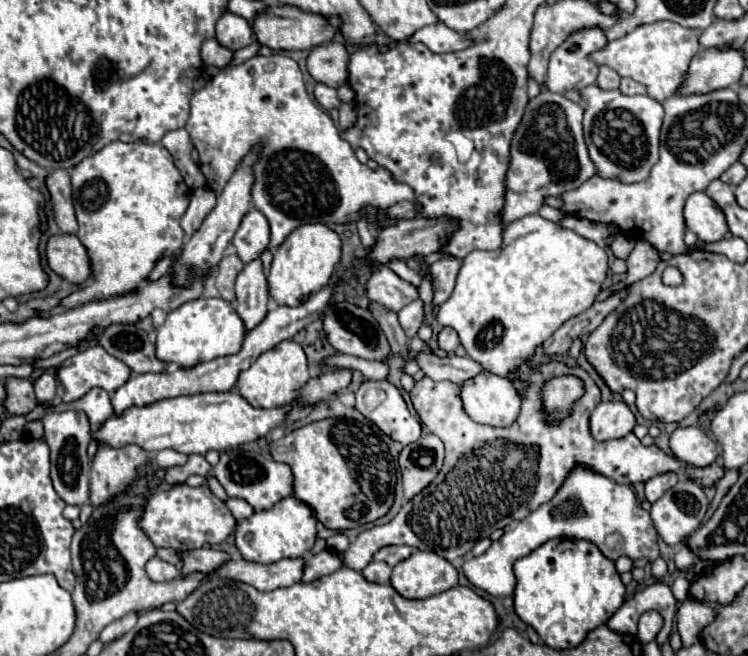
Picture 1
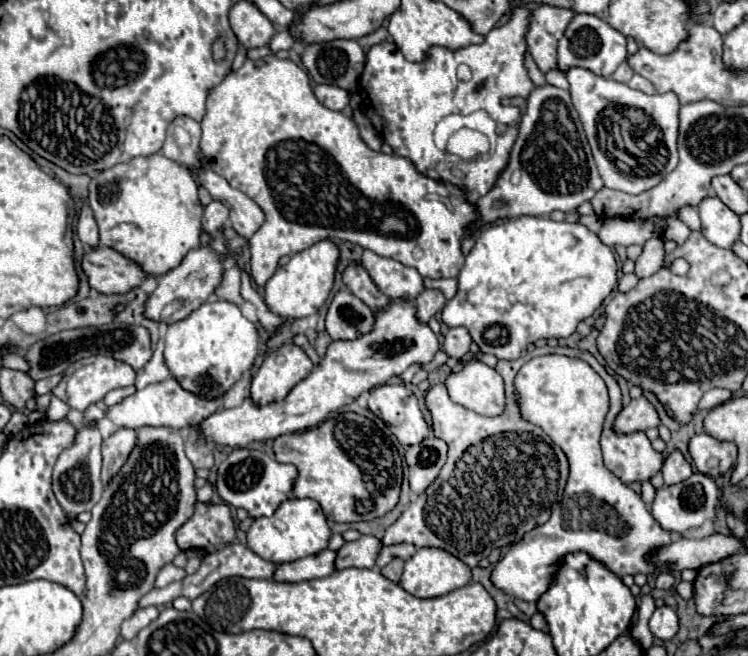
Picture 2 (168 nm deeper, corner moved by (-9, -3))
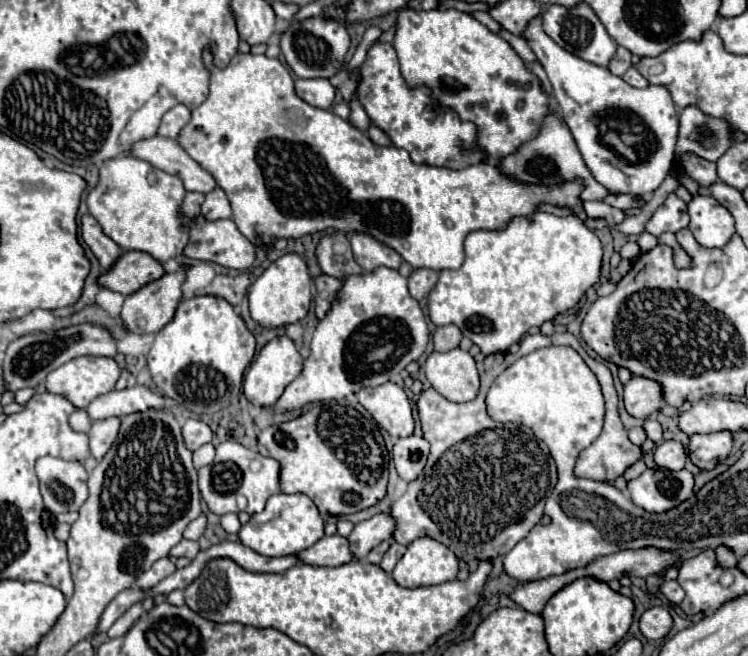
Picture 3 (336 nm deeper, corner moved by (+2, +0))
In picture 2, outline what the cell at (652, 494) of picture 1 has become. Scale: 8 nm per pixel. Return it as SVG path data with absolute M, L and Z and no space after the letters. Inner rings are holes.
M673 450L665 462L663 462L663 478L665 484L677 484L681 480L687 480L693 474L691 464L685 460L685 456L679 450Z

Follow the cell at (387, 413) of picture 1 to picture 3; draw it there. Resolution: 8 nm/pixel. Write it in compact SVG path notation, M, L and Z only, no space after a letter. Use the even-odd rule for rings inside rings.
M382 383L378 387L364 387L358 393L358 401L374 417L374 421L378 423L378 427L386 429L392 437L408 437L408 435L412 435L412 431L414 431L414 419L412 419L410 401L408 401L404 389L398 387L396 383Z

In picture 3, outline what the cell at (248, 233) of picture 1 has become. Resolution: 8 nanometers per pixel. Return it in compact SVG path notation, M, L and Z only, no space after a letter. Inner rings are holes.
M156 135L148 141L138 141L130 149L130 155L144 159L166 173L178 175L186 191L196 191L206 195L218 187L214 177L206 169L202 169L188 153L184 153L184 149L174 139Z

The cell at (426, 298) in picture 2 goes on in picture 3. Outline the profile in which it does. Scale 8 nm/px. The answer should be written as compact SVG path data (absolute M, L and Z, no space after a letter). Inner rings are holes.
M416 269L416 271L408 277L410 295L412 295L416 301L428 297L428 293L436 287L436 281L438 281L438 273L436 273L436 271Z

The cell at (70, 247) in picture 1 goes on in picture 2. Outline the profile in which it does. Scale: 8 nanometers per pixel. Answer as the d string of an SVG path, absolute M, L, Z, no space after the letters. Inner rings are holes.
M99 246L85 254L83 270L89 286L101 294L127 294L147 278L143 268L113 248Z

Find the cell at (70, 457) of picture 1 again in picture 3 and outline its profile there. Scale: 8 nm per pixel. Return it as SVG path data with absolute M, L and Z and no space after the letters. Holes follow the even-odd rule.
M38 459L36 475L40 479L40 493L44 505L52 513L78 511L80 505L88 499L88 471L82 461L64 461L64 459Z

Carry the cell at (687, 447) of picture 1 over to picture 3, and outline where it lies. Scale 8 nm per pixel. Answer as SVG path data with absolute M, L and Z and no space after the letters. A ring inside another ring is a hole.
M732 433L692 435L688 455L696 467L714 469L720 461L728 457L730 449L732 449Z

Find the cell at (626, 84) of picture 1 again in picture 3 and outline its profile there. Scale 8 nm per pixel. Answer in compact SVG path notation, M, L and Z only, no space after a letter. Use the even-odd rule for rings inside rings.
M630 67L630 69L622 75L622 79L624 79L626 83L630 83L632 87L646 87L646 85L648 85L648 81L646 81L634 67Z

